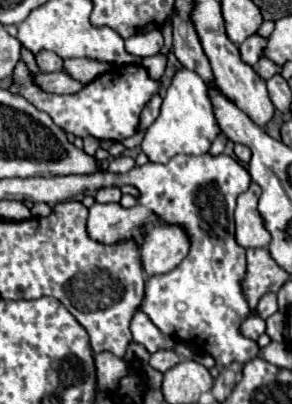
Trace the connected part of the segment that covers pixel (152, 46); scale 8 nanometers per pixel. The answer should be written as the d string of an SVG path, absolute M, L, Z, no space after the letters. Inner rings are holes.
M160 30L144 32L144 34L138 34L138 36L132 36L126 40L126 52L140 56L140 58L158 54L162 46L164 46L164 38L162 38Z

